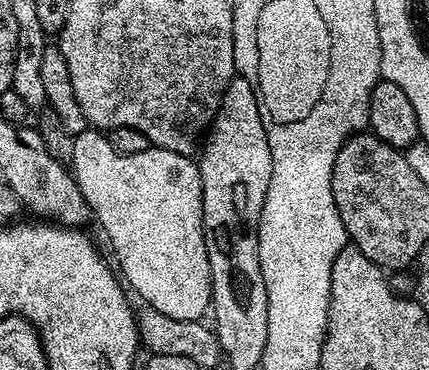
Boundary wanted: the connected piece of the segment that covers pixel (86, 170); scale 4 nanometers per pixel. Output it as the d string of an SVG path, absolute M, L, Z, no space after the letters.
M90 127L73 138L71 172L79 183L79 191L83 191L83 199L87 199L92 220L101 224L117 256L116 268L124 284L130 290L133 288L150 309L163 311L163 315L171 315L173 319L202 320L210 308L213 292L211 267L201 240L201 170L198 162L184 153L156 147L139 155L116 153L108 136Z

